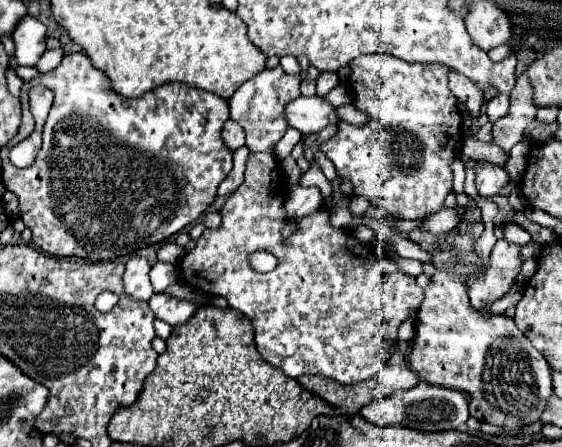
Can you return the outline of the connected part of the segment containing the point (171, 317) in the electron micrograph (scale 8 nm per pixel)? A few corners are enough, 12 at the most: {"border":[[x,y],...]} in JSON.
{"border":[[153,294],[149,306],[171,326],[187,322],[195,304]]}

